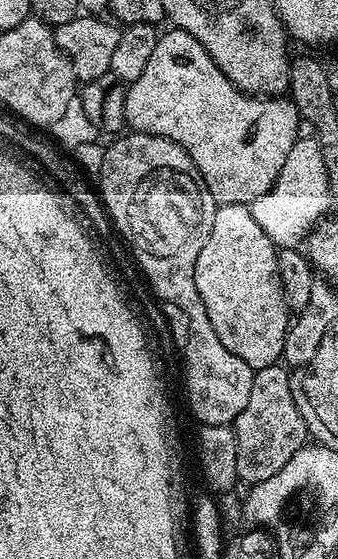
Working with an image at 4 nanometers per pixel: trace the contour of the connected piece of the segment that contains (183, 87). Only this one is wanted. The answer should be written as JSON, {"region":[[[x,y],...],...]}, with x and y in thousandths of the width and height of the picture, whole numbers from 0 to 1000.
{"region":[[[521,48],[503,59],[479,57],[459,77],[459,91],[423,134],[376,157],[373,225],[396,238],[444,238],[488,245],[553,270],[589,313],[612,327],[645,367],[746,369],[769,352],[805,345],[820,315],[846,290],[861,263],[885,247],[879,229],[893,229],[891,204],[864,179],[828,174],[751,174],[695,157],[683,141],[648,127],[636,106],[612,98],[601,77],[577,63]]]}

